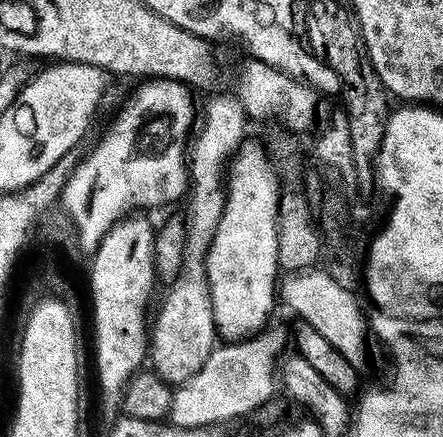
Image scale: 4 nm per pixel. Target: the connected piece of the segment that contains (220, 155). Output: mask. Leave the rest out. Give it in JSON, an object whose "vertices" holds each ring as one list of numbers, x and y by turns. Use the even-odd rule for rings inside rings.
{"vertices":[[235,95,216,96,205,108,203,105,202,119,190,144,192,201,188,204,188,220,186,219,184,262,178,275,171,281,172,289,165,296,160,313,156,316,156,325,153,323,150,328,151,367,172,386,179,386,184,380,198,374,202,364,218,344,216,323,212,317,212,292,208,288,206,257,224,213,226,173,229,171,230,161,239,153,240,145,246,139,244,120,246,121,244,107]]}

